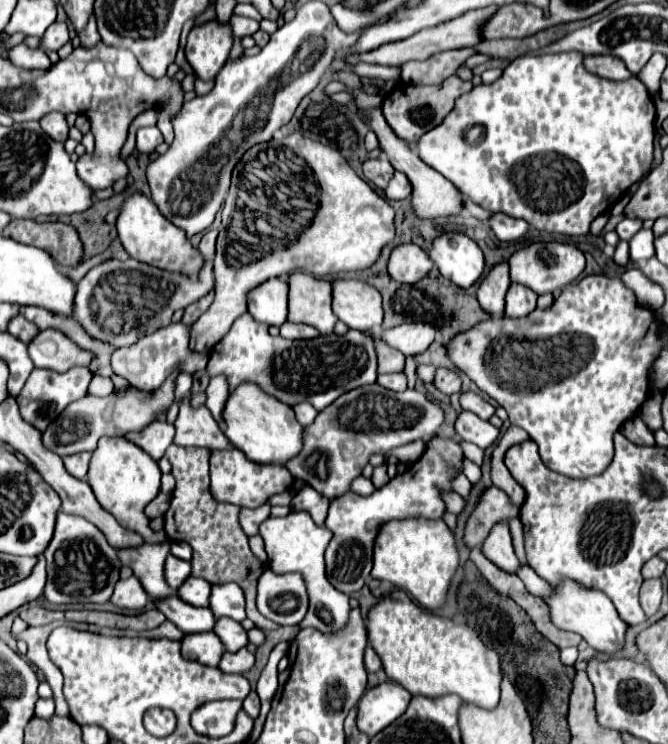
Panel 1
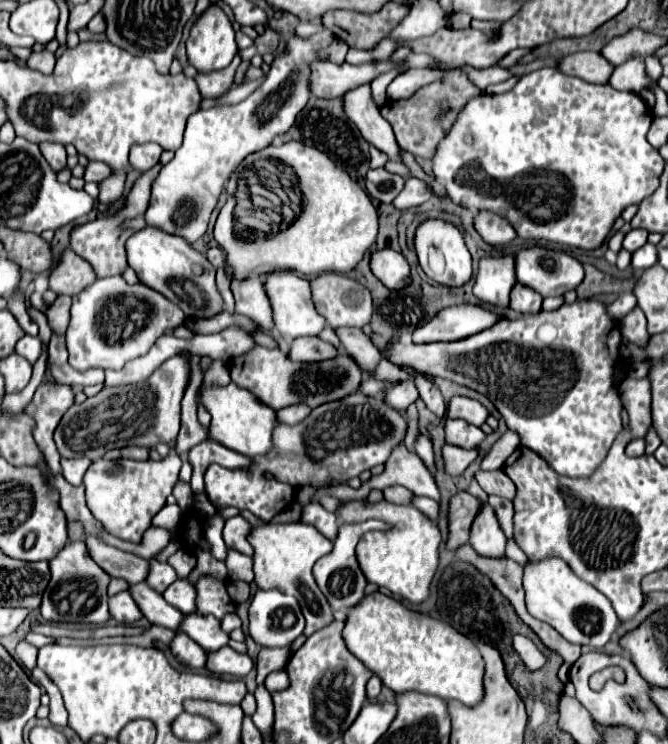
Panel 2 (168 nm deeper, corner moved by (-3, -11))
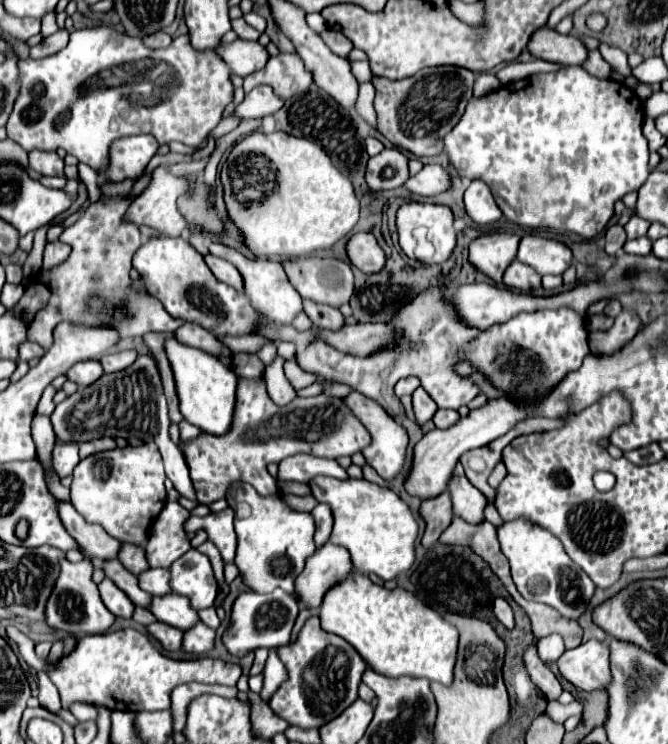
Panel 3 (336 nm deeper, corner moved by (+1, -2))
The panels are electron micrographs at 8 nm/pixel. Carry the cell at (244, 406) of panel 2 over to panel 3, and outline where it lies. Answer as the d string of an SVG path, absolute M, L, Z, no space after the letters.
M167 339L167 357L171 359L171 367L175 371L175 385L179 391L183 417L205 433L211 433L211 435L229 433L233 427L237 383L239 383L239 377L235 375L235 371L223 367L213 355L201 349L183 345L175 339Z

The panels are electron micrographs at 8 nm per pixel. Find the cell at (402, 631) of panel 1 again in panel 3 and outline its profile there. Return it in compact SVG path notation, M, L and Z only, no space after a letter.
M357 573L335 585L323 599L321 627L343 637L377 673L385 677L425 677L443 685L453 683L459 633L437 611L423 605L405 589L385 589Z

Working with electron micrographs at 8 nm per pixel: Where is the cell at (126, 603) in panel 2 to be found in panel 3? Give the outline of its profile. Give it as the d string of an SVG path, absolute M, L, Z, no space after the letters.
M103 579L99 583L99 591L101 591L101 599L105 603L105 607L117 615L117 617L125 617L129 619L133 615L135 605L131 603L131 599L127 599L127 595L111 581L111 579Z

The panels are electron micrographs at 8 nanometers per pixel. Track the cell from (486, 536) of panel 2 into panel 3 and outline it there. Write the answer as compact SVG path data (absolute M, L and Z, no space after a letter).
M453 477L449 483L449 491L457 517L465 519L471 525L479 525L485 521L487 499L475 485L469 483L467 477Z

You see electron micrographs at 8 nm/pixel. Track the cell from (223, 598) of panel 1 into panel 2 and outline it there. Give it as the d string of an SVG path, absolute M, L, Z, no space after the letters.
M203 576L203 580L197 580L195 584L195 604L199 604L199 614L213 614L215 618L223 618L227 612L235 610L235 604L231 602L223 580L211 580L211 576Z

